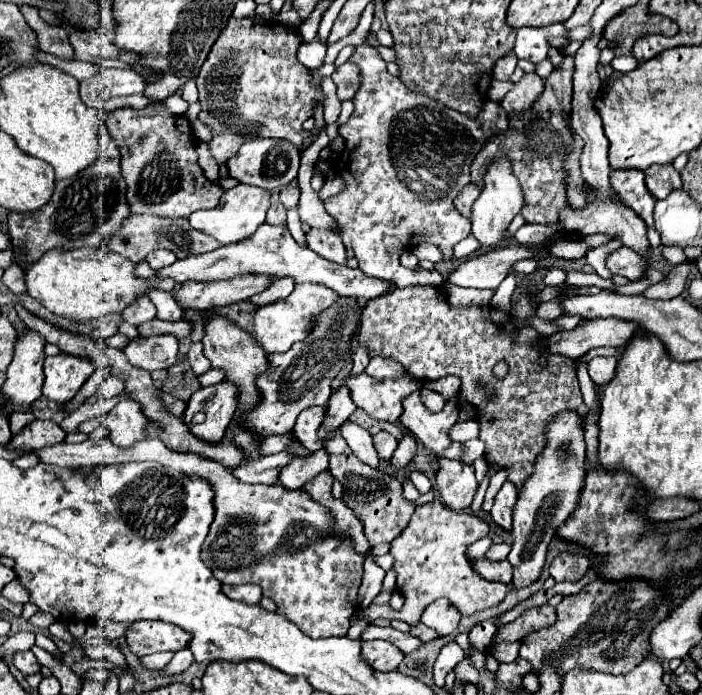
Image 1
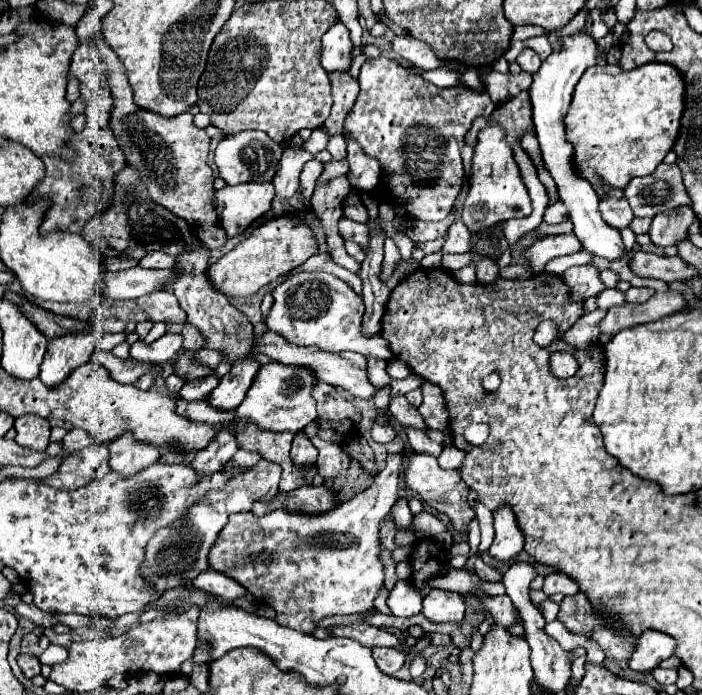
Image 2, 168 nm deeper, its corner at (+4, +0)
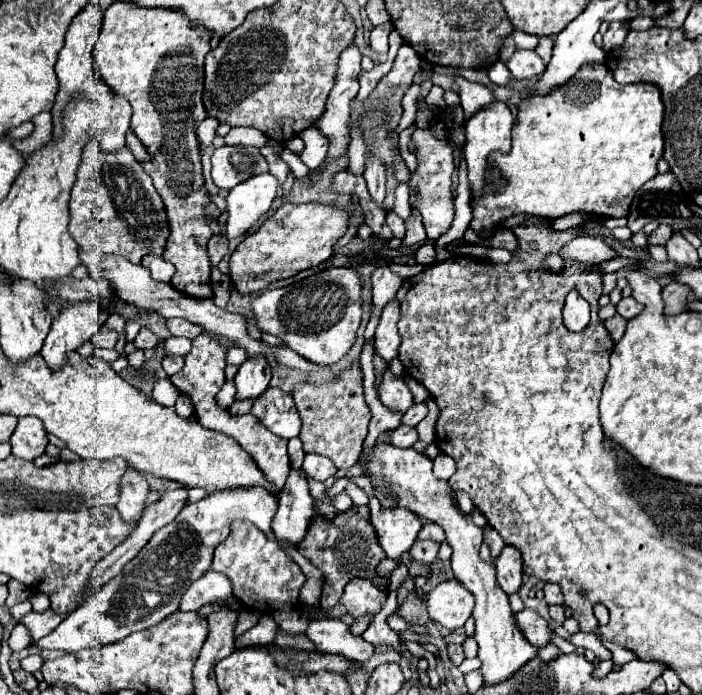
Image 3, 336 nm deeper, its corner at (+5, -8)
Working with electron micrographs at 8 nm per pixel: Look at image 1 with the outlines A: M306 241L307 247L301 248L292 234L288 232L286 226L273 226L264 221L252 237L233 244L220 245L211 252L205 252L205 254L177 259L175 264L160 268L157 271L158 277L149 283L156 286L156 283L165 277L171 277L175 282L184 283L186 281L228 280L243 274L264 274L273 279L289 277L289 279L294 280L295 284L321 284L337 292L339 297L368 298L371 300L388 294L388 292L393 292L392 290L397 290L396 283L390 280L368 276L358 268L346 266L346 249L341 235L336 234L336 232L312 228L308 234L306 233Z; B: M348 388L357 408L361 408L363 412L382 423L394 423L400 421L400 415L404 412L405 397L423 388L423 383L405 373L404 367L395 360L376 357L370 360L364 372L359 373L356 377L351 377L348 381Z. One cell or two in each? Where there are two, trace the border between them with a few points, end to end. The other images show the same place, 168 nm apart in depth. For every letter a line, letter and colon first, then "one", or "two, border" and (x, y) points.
A: two, border (306, 247), (309, 247), (328, 260), (345, 265)
B: two, border (364, 371), (375, 379), (395, 377), (405, 373)

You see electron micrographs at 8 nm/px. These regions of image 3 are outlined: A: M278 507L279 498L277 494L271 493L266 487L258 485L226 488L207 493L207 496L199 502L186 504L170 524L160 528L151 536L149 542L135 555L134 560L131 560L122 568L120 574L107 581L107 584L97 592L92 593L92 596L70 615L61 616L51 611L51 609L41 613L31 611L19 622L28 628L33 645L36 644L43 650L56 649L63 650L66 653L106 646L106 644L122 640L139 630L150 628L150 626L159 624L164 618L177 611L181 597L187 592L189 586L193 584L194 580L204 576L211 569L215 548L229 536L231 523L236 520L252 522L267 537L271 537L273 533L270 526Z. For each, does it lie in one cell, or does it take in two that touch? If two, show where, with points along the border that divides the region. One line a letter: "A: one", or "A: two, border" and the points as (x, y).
A: two, border (64, 616), (51, 631), (43, 635), (36, 643)

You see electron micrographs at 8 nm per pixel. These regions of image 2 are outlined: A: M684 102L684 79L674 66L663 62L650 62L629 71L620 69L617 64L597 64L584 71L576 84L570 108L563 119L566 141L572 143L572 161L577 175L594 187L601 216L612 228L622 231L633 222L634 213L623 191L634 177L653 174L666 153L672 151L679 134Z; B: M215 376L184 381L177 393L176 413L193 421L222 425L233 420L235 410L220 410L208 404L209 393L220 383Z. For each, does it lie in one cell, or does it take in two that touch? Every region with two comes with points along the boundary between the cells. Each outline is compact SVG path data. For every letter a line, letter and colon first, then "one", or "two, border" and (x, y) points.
A: two, border (623, 190), (611, 188), (605, 197), (599, 199)
B: two, border (177, 397), (179, 396), (188, 401), (206, 401)

